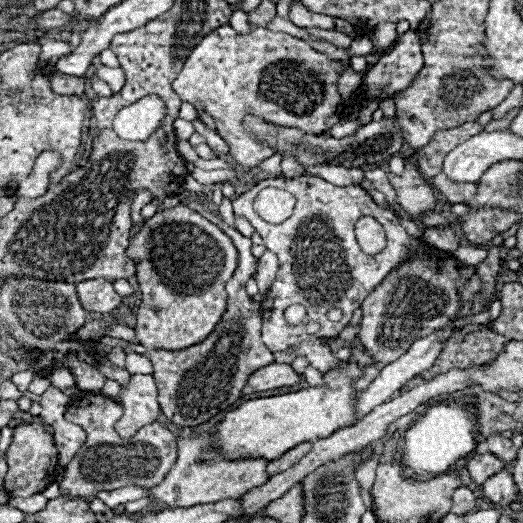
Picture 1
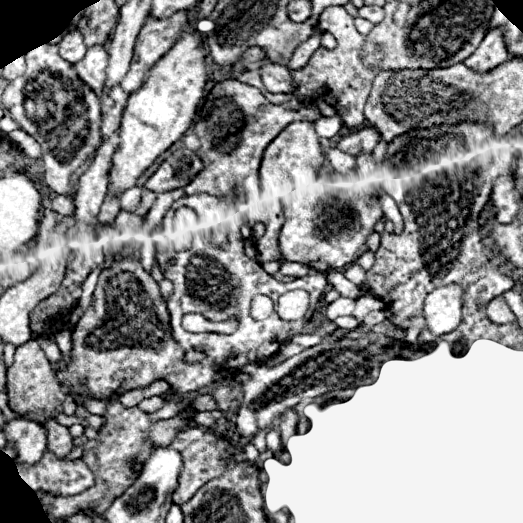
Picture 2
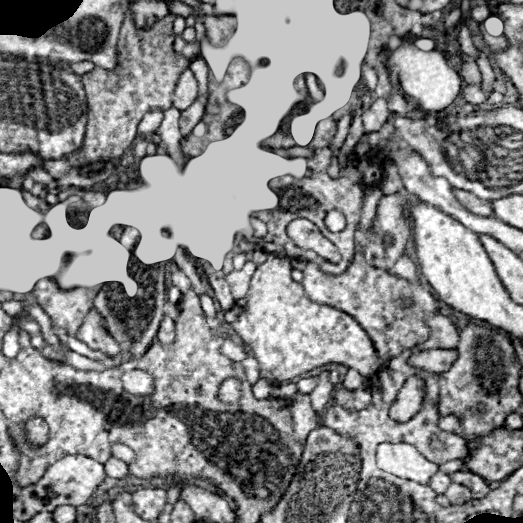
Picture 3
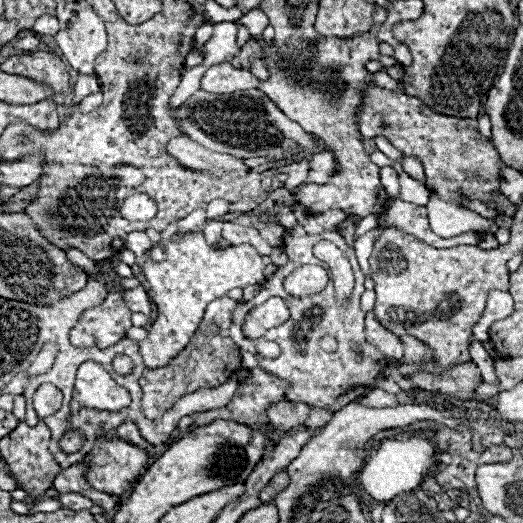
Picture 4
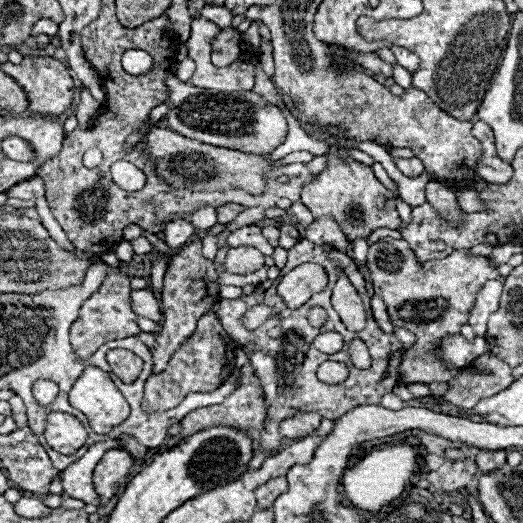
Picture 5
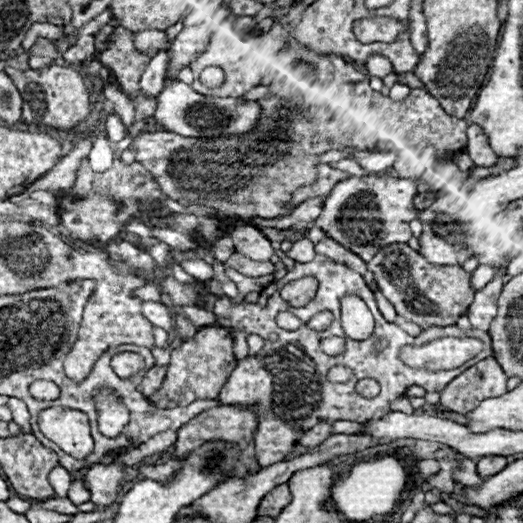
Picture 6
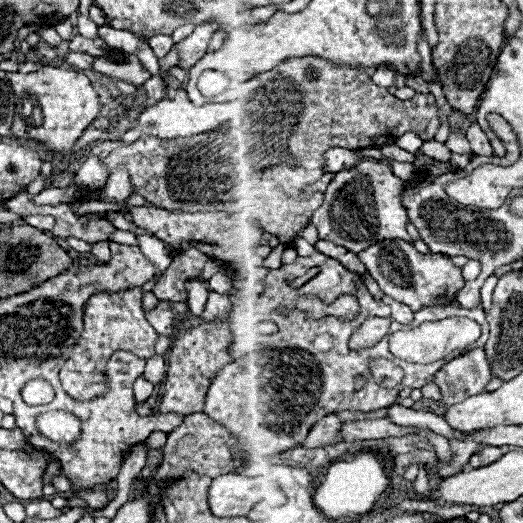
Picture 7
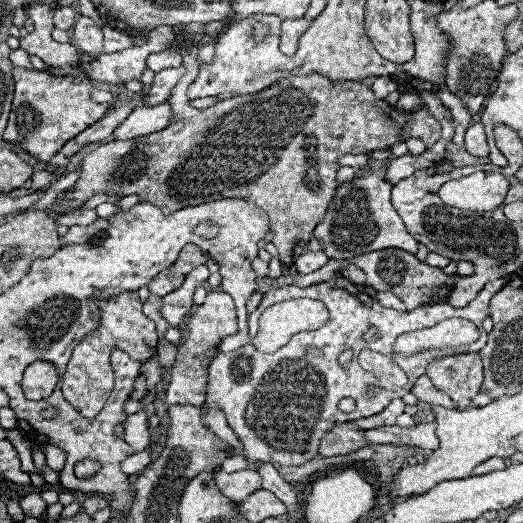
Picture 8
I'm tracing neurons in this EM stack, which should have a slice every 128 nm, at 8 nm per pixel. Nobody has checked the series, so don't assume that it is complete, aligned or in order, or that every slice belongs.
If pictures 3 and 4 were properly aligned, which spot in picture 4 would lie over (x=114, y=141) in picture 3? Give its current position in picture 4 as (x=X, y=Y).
(x=408, y=139)

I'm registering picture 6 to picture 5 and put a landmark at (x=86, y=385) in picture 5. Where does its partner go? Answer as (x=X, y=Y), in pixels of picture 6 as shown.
(x=91, y=388)

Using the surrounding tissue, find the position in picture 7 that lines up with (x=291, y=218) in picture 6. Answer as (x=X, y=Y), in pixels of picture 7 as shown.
(x=285, y=209)

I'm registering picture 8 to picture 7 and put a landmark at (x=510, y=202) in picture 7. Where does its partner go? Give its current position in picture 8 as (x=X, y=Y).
(x=511, y=208)

